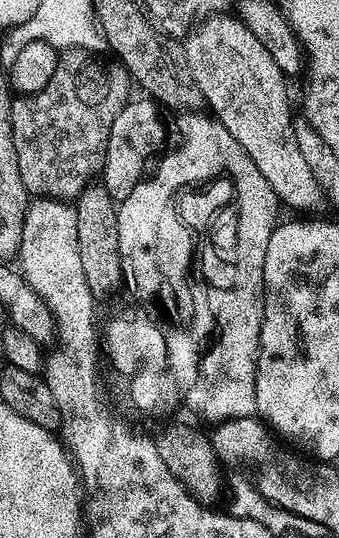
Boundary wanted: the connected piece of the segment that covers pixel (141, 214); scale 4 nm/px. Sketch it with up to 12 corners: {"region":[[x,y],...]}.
{"region":[[152,174],[117,207],[122,256],[169,255],[191,269],[175,185]]}

